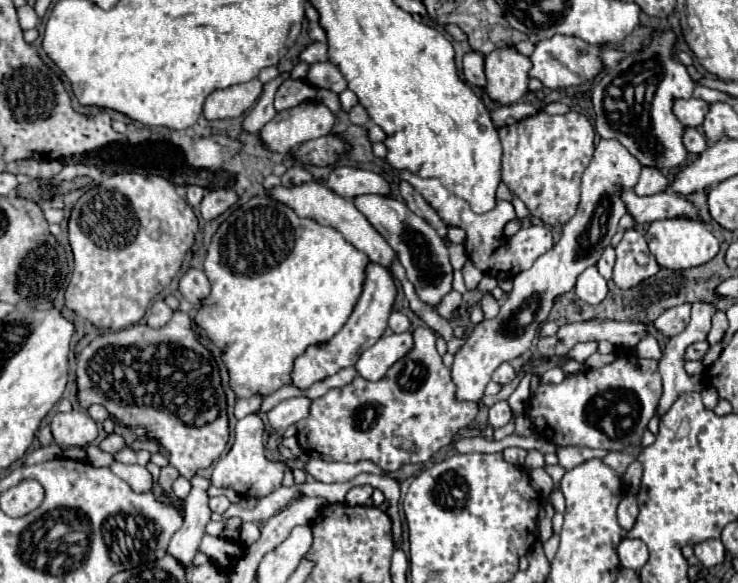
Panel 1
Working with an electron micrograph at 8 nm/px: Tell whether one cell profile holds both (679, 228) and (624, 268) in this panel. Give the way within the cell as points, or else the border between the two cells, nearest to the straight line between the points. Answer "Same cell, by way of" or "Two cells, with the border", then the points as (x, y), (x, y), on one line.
Two cells, with the border (644, 233), (646, 236), (650, 252), (655, 256), (657, 263), (660, 265), (660, 268)

